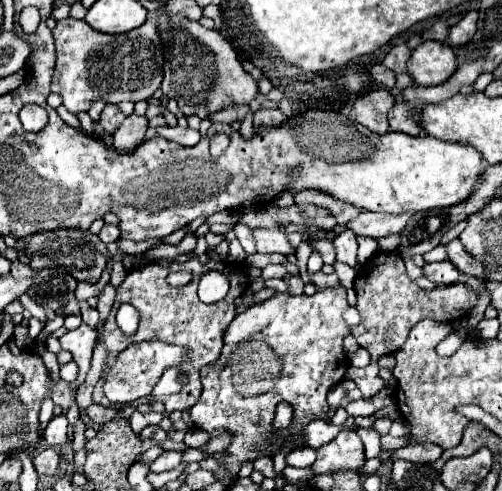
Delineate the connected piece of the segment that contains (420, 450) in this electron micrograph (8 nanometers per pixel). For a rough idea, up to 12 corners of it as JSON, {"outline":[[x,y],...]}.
{"outline":[[413,444],[393,452],[391,460],[435,462],[443,448]]}

